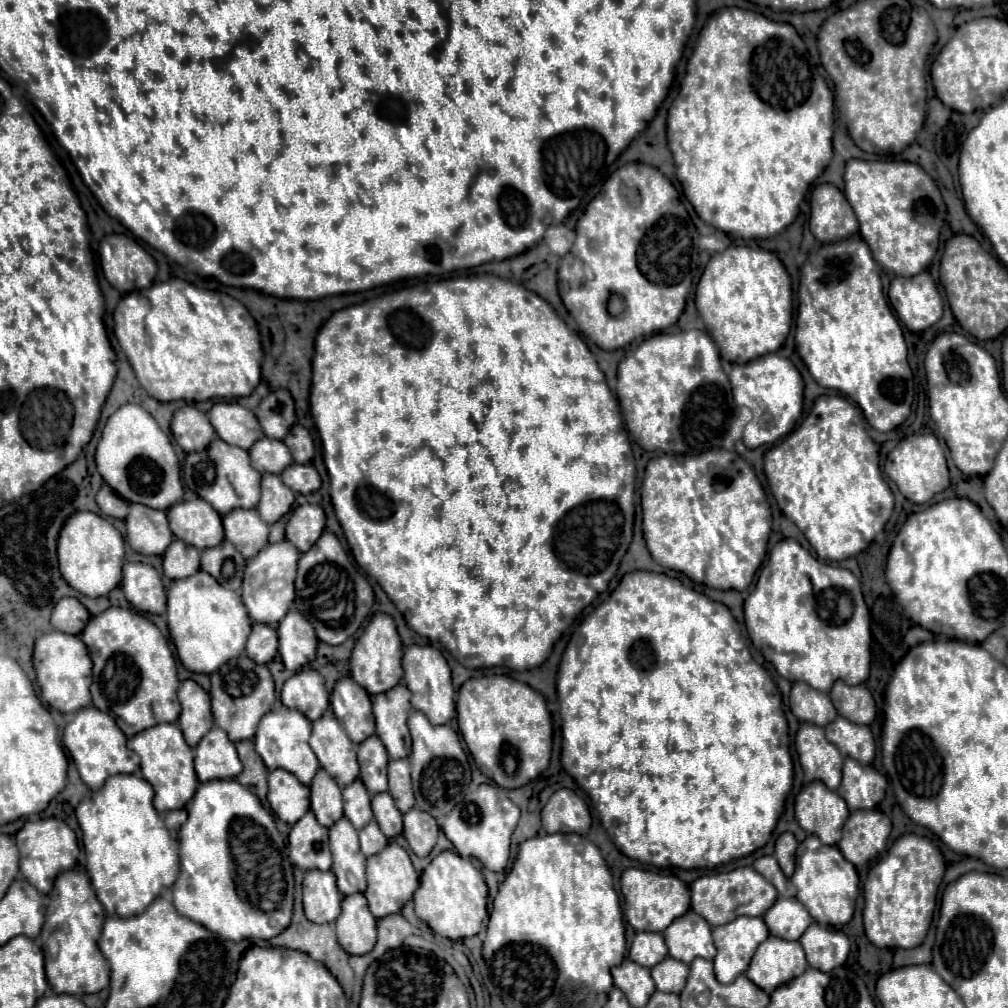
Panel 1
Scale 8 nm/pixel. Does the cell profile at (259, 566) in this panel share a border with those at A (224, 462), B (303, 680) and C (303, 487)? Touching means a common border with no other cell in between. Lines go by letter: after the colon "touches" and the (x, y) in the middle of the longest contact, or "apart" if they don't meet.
A: apart
B: apart
C: apart

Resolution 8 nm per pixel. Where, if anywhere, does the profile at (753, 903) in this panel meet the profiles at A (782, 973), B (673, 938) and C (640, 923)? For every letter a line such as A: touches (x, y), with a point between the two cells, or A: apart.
A: apart
B: touches (701, 915)
C: touches (689, 895)

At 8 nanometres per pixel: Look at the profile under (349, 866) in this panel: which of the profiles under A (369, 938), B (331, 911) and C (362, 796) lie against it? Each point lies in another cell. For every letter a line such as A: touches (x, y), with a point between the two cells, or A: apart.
A: touches (352, 893)
B: touches (336, 882)
C: touches (350, 822)

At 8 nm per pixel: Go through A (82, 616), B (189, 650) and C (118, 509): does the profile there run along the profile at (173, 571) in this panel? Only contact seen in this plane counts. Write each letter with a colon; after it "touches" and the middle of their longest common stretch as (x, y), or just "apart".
A: apart
B: touches (187, 576)
C: apart

